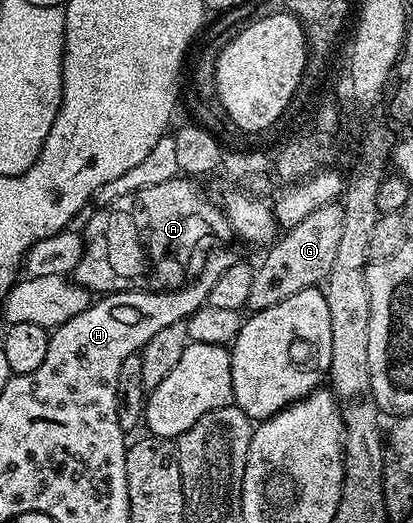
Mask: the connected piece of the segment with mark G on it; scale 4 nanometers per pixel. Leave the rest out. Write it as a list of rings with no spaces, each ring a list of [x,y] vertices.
[[[339,202],[321,206],[321,210],[313,210],[313,214],[286,229],[266,249],[267,257],[255,268],[253,286],[249,286],[247,308],[251,312],[260,312],[301,290],[322,285],[333,266],[333,258],[337,258],[342,229],[343,205]]]

